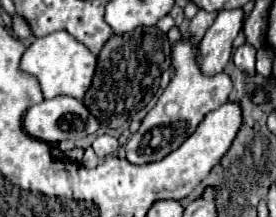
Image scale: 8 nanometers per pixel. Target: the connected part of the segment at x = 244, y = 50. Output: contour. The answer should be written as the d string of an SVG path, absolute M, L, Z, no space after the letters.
M241 45L235 55L233 55L235 65L245 73L245 75L255 75L255 47L253 45Z

